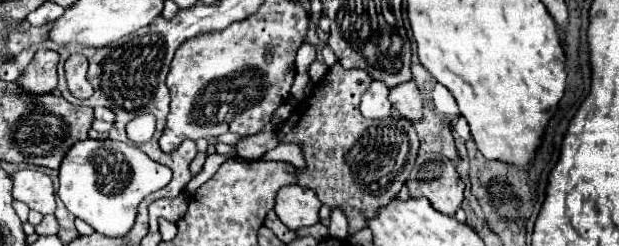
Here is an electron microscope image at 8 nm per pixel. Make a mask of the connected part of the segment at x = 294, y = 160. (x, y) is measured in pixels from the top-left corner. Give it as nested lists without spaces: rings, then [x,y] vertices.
[[[292,143],[279,144],[274,149],[265,153],[261,159],[266,161],[289,162],[299,169],[306,167],[300,148],[298,145]]]

